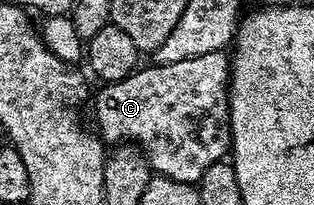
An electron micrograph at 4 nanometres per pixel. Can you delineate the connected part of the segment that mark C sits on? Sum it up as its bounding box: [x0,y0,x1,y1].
[94,50,232,184]

